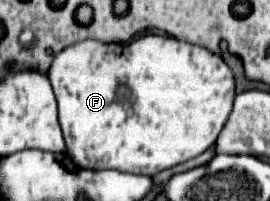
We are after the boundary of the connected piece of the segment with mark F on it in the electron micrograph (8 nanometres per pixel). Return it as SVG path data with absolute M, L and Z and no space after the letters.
M155 34L127 44L77 42L57 54L49 70L49 82L59 104L59 124L67 142L67 154L75 164L79 168L113 168L143 176L155 176L211 148L227 122L235 98L233 72L221 56L203 46Z

